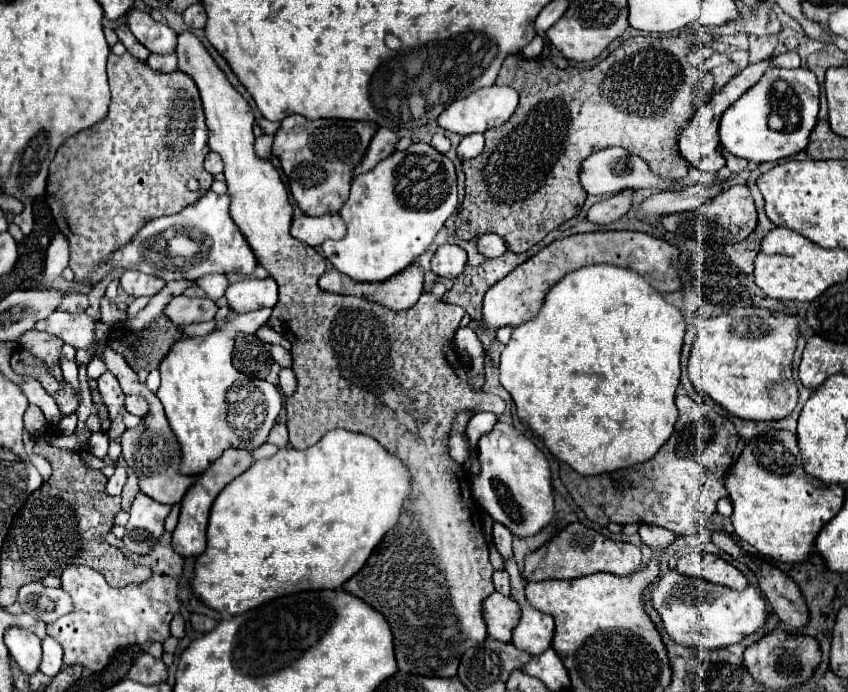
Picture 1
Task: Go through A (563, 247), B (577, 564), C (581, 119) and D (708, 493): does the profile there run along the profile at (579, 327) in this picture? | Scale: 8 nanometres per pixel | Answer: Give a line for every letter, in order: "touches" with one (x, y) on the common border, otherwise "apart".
A: touches (589, 265)
B: apart
C: apart
D: touches (623, 467)

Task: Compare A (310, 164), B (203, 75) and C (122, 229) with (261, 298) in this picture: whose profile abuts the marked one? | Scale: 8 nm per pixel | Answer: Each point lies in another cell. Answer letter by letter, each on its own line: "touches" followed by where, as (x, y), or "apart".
A: apart
B: touches (277, 289)
C: apart

